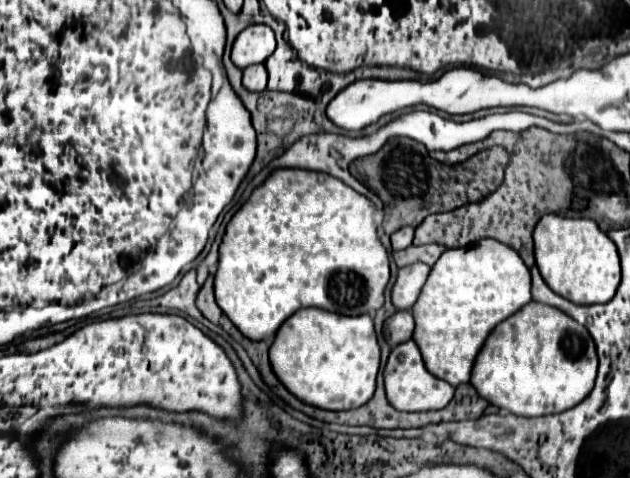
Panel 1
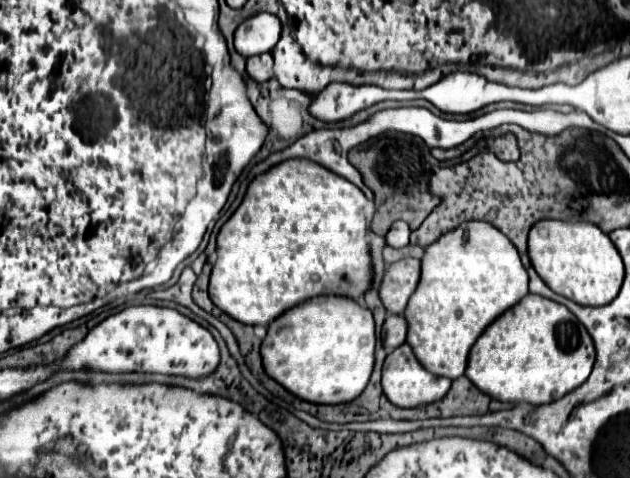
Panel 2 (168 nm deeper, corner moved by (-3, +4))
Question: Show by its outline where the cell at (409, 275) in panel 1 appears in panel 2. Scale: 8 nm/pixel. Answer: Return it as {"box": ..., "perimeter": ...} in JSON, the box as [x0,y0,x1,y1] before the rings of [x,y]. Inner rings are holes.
{"box":[379,258,421,314],"perimeter":[[[403,258],[385,268],[385,276],[379,284],[379,298],[387,312],[403,314],[411,294],[417,288],[421,264],[417,258]]]}

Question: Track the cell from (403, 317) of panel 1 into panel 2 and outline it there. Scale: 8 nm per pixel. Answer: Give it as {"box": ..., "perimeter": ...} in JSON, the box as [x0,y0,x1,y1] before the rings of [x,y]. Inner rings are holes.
{"box":[383,314,407,352],"perimeter":[[[395,314],[387,316],[387,320],[383,324],[383,332],[385,332],[383,348],[385,348],[385,352],[393,352],[407,338],[407,322],[405,322],[405,318],[395,316]]]}

